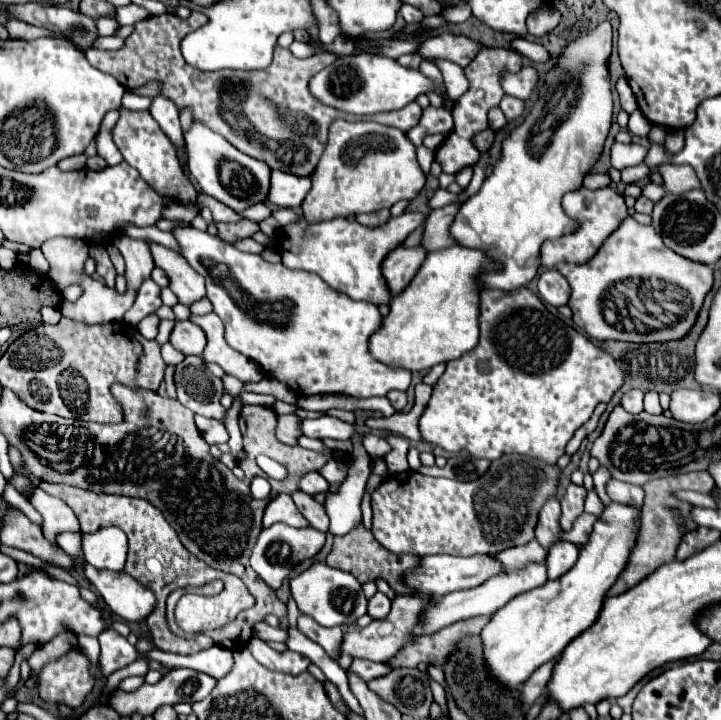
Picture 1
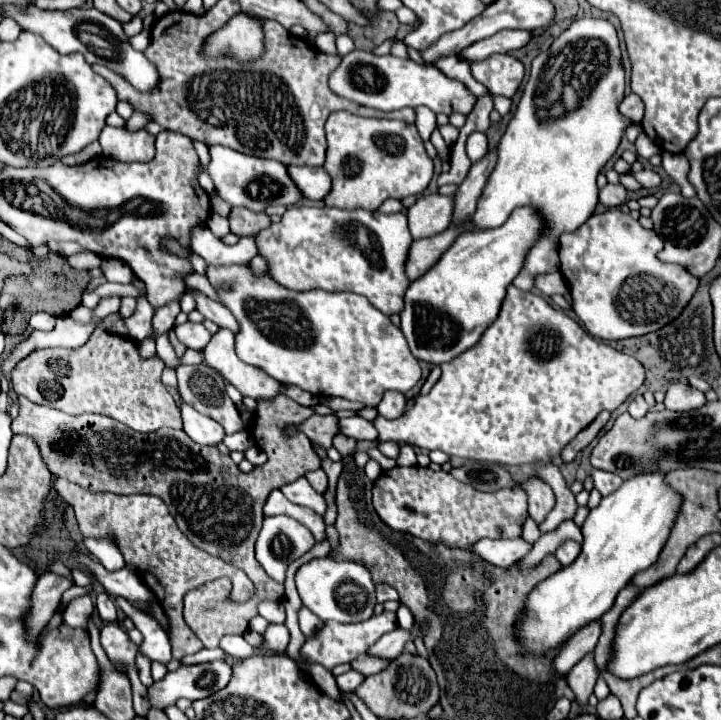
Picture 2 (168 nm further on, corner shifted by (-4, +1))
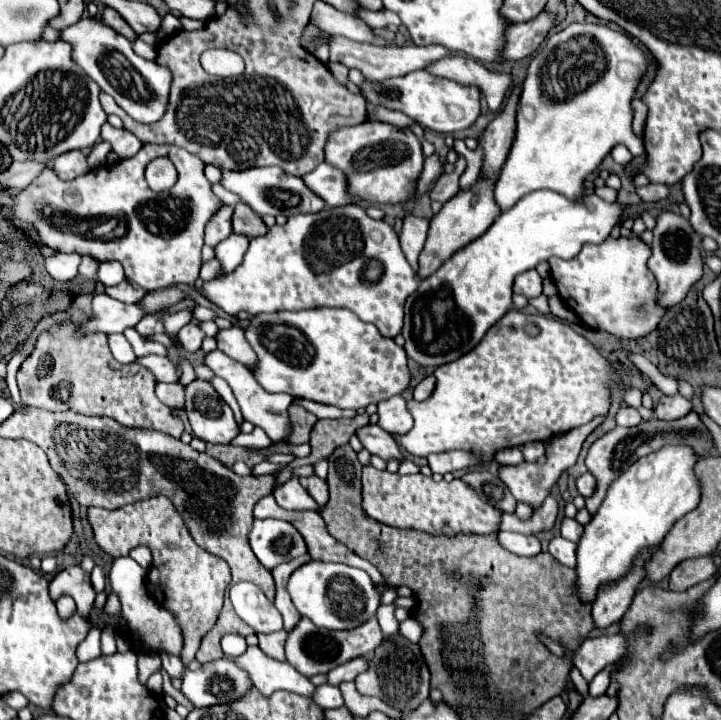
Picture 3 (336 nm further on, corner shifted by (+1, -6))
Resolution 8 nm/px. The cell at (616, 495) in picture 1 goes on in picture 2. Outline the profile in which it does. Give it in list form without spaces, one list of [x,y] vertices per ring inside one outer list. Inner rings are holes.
[[[593,469],[593,471],[591,471],[591,479],[593,479],[593,487],[595,487],[601,495],[613,493],[613,489],[617,489],[617,487],[623,483],[623,479],[617,477],[615,473],[599,471],[599,469]]]

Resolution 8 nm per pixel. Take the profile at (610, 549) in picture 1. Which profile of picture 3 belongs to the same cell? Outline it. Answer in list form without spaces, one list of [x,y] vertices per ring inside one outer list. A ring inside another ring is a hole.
[[[662,448],[658,452],[652,452],[650,456],[642,456],[636,460],[614,484],[610,486],[602,506],[592,516],[592,520],[584,526],[584,532],[578,540],[576,548],[576,582],[574,582],[574,594],[582,604],[594,604],[598,598],[598,592],[602,586],[612,584],[628,576],[638,560],[638,556],[652,546],[658,546],[664,536],[670,532],[670,528],[690,510],[694,510],[700,502],[700,486],[692,472],[696,464],[696,456],[692,448]]]

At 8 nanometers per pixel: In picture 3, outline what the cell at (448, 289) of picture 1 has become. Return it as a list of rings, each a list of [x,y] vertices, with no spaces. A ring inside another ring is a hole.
[[[538,190],[538,192],[524,196],[514,208],[510,208],[510,212],[500,214],[480,238],[472,240],[462,250],[454,252],[440,266],[438,272],[422,280],[418,290],[408,296],[406,306],[404,306],[404,326],[402,326],[402,336],[406,340],[404,350],[408,358],[418,362],[420,366],[436,368],[440,364],[458,360],[460,356],[470,352],[482,340],[486,330],[494,326],[510,310],[512,284],[518,274],[536,268],[540,262],[546,262],[550,256],[568,260],[570,256],[576,256],[580,252],[584,242],[600,244],[612,232],[620,214],[622,214],[620,202],[608,204],[596,194],[584,196],[580,202],[570,202],[562,194],[550,192],[550,190]]]

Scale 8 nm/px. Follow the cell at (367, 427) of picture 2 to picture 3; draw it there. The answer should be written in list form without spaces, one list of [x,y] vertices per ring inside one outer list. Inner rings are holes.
[[[372,424],[362,426],[362,428],[358,428],[356,436],[360,438],[362,446],[370,454],[376,454],[376,456],[380,456],[384,460],[390,460],[390,458],[402,460],[398,444],[394,444],[394,438],[388,432],[384,432],[380,426],[372,426]]]

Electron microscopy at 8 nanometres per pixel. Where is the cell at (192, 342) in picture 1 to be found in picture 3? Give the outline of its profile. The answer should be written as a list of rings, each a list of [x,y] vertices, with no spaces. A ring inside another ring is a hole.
[[[188,322],[188,324],[178,332],[178,340],[180,340],[180,344],[182,344],[184,350],[196,352],[196,350],[200,350],[200,344],[202,344],[202,340],[204,340],[204,334],[202,334],[202,330],[196,326],[196,322]]]

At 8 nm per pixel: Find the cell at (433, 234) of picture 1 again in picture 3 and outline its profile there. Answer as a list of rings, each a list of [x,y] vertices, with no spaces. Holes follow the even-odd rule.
[[[520,88],[514,90],[514,94],[510,96],[504,110],[486,126],[486,130],[480,138],[480,146],[482,146],[480,176],[488,178],[492,182],[498,178],[500,168],[508,156],[510,144],[514,140],[514,112],[516,112],[516,104],[518,104],[518,92],[520,92]]]

